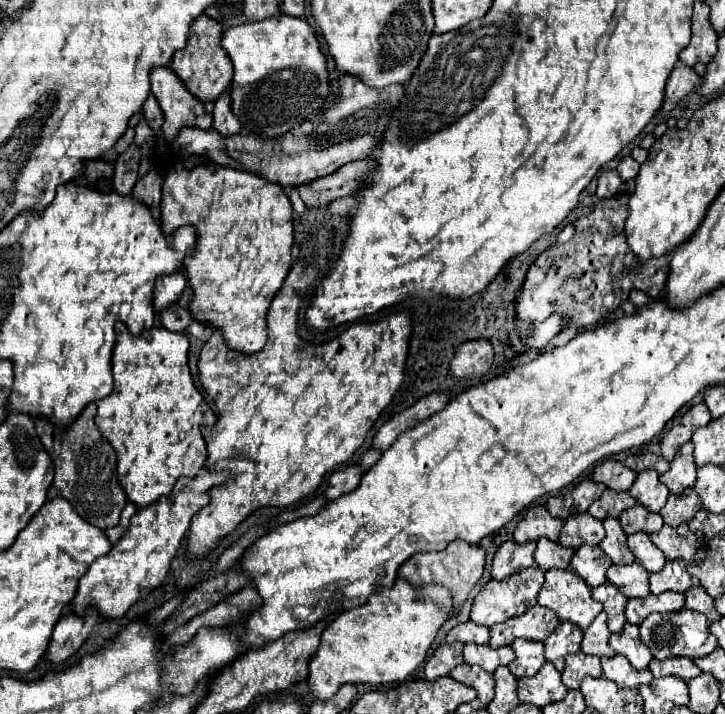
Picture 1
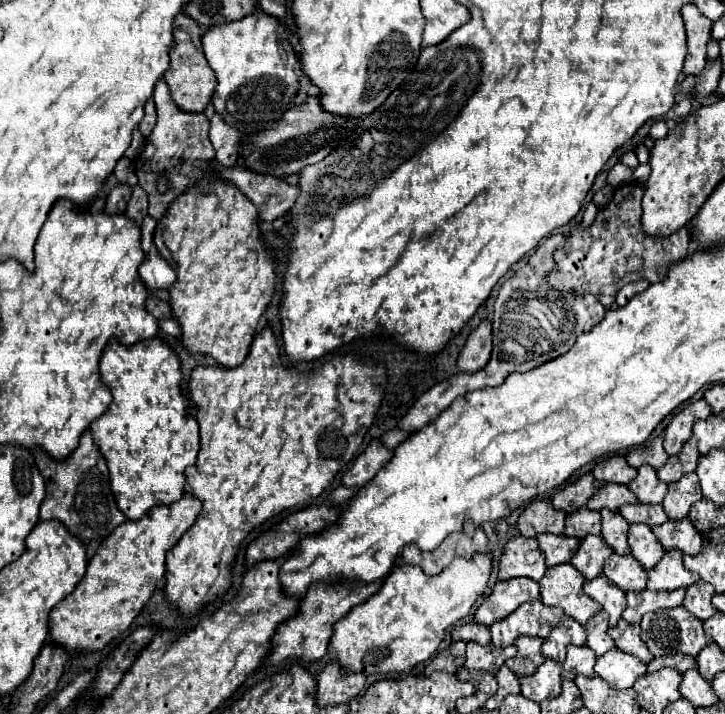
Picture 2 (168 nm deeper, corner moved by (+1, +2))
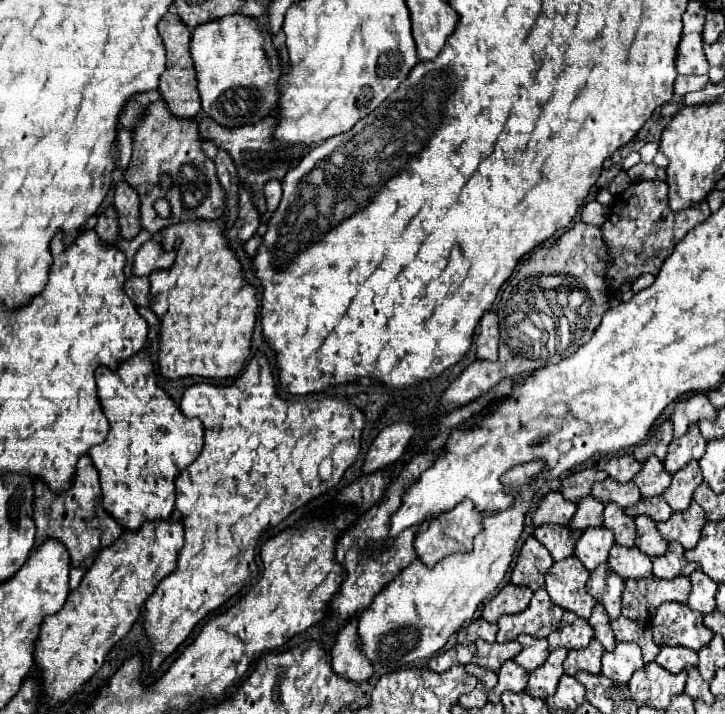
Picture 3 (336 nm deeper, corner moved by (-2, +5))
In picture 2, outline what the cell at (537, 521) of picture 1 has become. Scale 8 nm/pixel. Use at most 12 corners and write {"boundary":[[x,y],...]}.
{"boundary":[[532,501],[518,519],[524,537],[560,535],[566,515],[548,501]]}

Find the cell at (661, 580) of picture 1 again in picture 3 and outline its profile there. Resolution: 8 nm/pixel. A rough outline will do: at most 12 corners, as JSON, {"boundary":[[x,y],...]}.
{"boundary":[[671,542],[653,558],[657,578],[689,576],[699,566],[687,562],[683,546]]}

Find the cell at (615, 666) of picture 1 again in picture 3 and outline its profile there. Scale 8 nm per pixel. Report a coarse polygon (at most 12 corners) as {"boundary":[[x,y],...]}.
{"boundary":[[637,644],[603,654],[601,674],[629,682],[643,658]]}

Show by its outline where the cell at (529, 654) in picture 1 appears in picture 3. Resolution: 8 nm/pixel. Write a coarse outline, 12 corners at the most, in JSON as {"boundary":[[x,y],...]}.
{"boundary":[[519,636],[521,654],[515,658],[527,672],[541,666],[547,656],[547,640]]}

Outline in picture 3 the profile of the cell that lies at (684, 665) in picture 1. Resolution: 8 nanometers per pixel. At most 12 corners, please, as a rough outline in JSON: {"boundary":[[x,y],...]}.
{"boundary":[[661,648],[655,662],[669,672],[697,664],[697,652]]}

